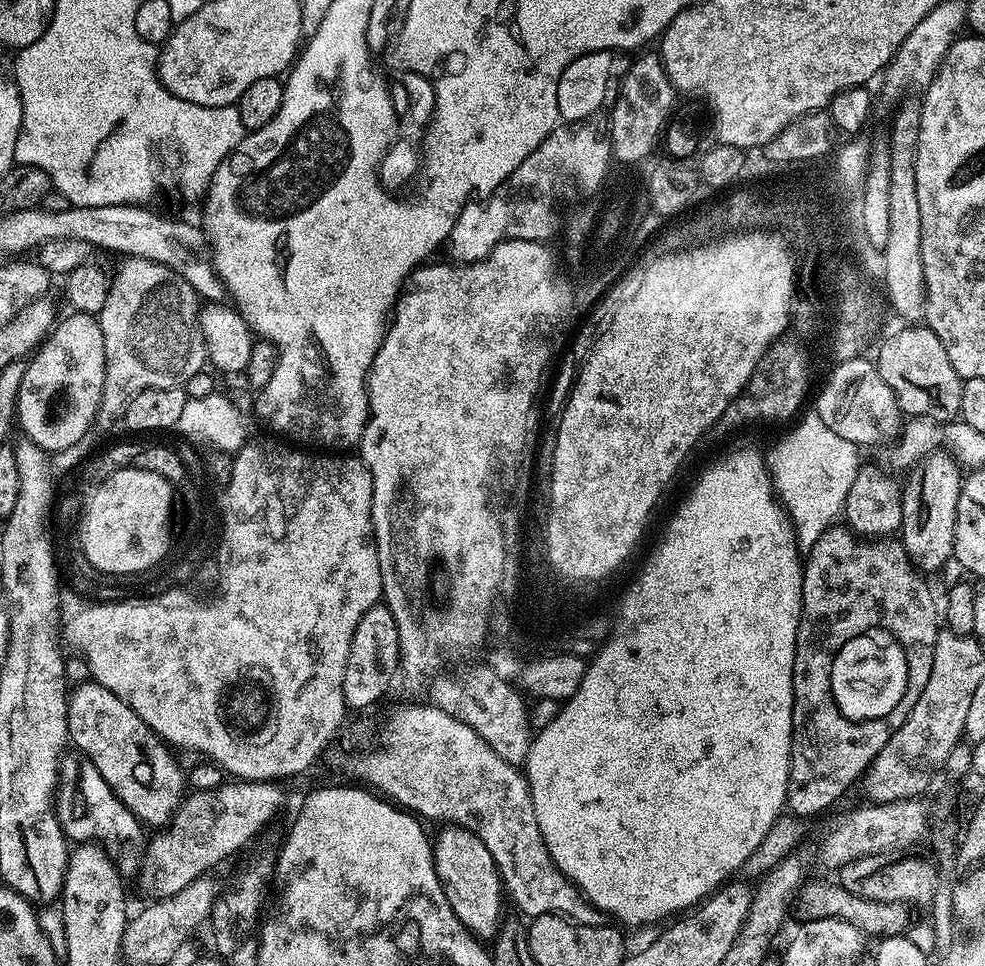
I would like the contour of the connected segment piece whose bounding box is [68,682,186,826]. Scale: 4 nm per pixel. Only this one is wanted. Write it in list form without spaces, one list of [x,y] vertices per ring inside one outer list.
[[[87,682],[79,685],[68,697],[68,738],[69,741],[96,767],[96,772],[103,783],[114,790],[114,794],[128,807],[140,823],[145,826],[151,824],[167,825],[181,811],[182,801],[185,799],[186,772],[180,769],[175,760],[173,749],[157,736],[118,694],[106,690],[101,684]]]

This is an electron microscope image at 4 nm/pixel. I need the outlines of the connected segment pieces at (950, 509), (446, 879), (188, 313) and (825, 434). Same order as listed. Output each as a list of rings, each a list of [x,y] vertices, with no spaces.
[[[929,454],[919,461],[920,468],[913,470],[902,488],[902,526],[898,539],[904,545],[906,554],[916,571],[921,574],[936,572],[947,560],[953,559],[954,526],[956,525],[956,511],[958,510],[958,494],[962,483],[961,467],[948,454]]]
[[[448,826],[444,833],[434,840],[436,873],[442,882],[442,890],[450,902],[450,910],[466,926],[466,930],[481,941],[488,942],[500,932],[500,911],[506,905],[506,893],[500,878],[500,871],[490,858],[490,850],[470,830]]]
[[[130,256],[119,261],[116,273],[111,273],[108,285],[108,301],[98,314],[106,370],[104,371],[104,394],[100,403],[99,419],[112,420],[123,417],[124,408],[142,390],[147,388],[179,388],[187,380],[205,371],[208,359],[208,343],[200,329],[201,296],[195,292],[190,282],[181,272],[166,264],[150,262],[137,256]]]
[[[803,416],[791,425],[793,428],[777,442],[776,448],[766,452],[766,467],[772,491],[796,531],[796,543],[807,550],[841,519],[846,494],[850,494],[850,486],[854,486],[862,461],[857,444],[846,442],[846,438],[834,434],[820,416]]]

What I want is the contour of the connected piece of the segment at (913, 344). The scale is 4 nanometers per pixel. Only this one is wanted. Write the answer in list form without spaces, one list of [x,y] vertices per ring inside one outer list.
[[[904,326],[901,332],[894,333],[881,346],[880,353],[874,356],[874,363],[882,374],[886,386],[894,390],[894,398],[905,417],[924,418],[934,414],[935,419],[940,422],[952,422],[959,417],[964,381],[954,370],[954,366],[950,366],[950,357],[946,355],[942,342],[938,342],[938,334],[934,334],[927,326]]]

